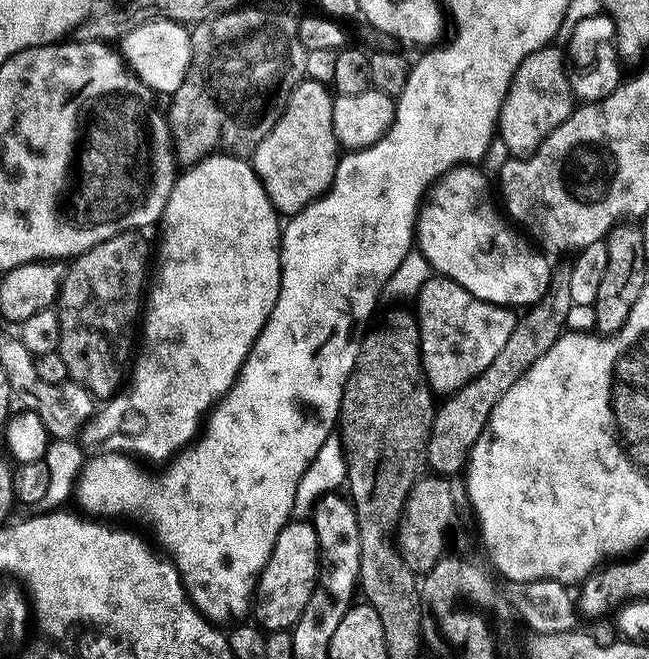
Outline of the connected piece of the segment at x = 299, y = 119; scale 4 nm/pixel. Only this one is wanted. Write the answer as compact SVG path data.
M305 78L294 85L279 117L271 130L258 142L258 146L250 157L252 169L260 179L260 185L266 190L270 202L281 217L291 218L300 212L307 204L313 204L317 198L323 196L332 185L338 163L338 145L334 134L332 121L333 93L323 83Z

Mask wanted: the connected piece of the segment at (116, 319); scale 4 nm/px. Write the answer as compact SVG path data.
M139 231L123 232L90 250L81 252L67 265L64 281L60 286L58 351L66 361L69 381L73 384L81 384L100 402L107 401L121 391L126 380L126 369L134 352L134 337L138 332L138 317L142 312L142 297L146 292L146 277L150 272L148 244L140 236L143 235Z

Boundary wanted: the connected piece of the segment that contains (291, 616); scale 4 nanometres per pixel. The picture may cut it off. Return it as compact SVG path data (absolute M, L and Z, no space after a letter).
M311 523L285 524L274 542L274 550L260 571L254 589L255 623L269 633L291 629L298 622L302 610L306 610L306 602L310 602L312 592L318 583L320 566L320 547L316 531Z

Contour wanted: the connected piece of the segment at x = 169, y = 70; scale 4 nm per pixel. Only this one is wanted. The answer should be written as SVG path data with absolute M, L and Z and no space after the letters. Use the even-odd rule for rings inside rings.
M147 19L130 30L124 39L119 41L119 51L122 53L129 69L143 81L153 93L171 94L182 86L192 61L192 34L185 25L173 20Z

